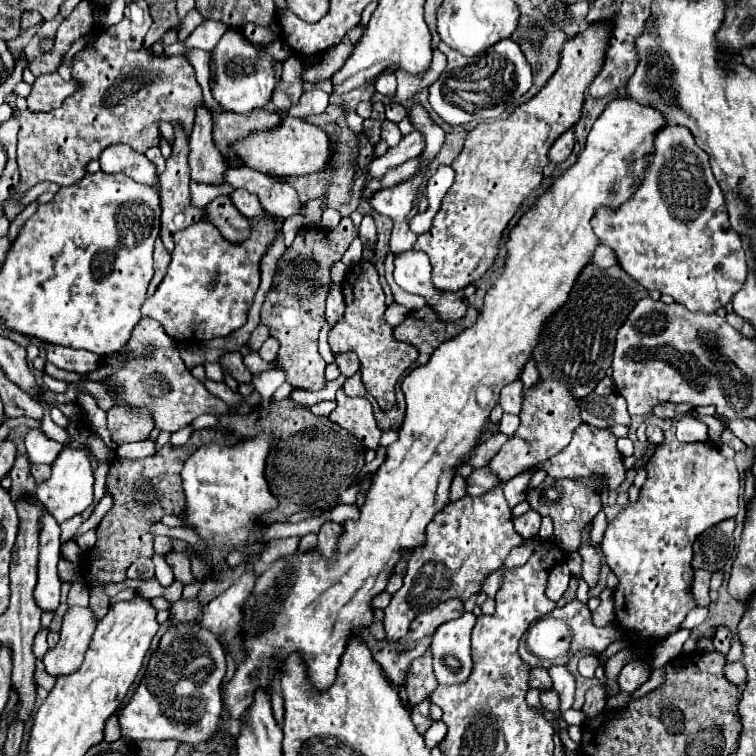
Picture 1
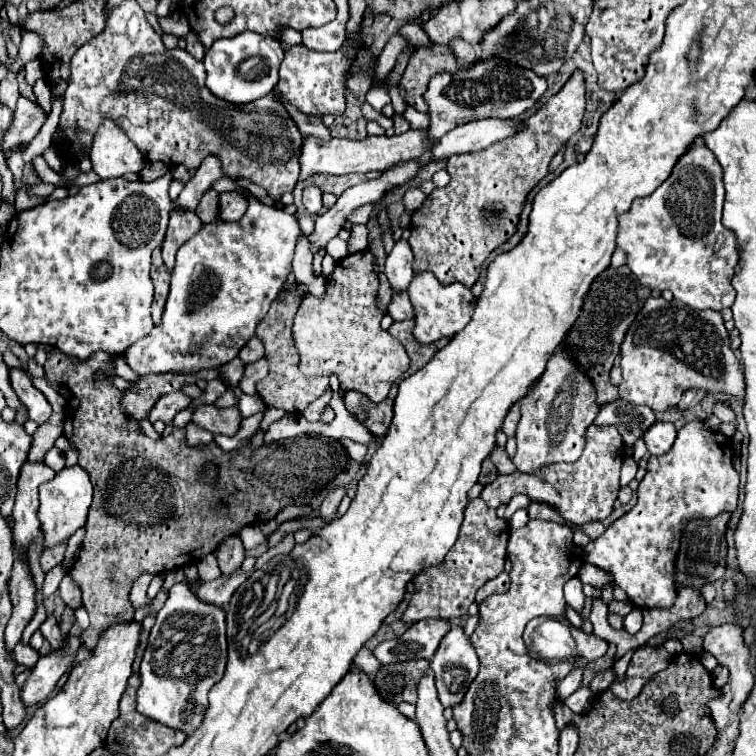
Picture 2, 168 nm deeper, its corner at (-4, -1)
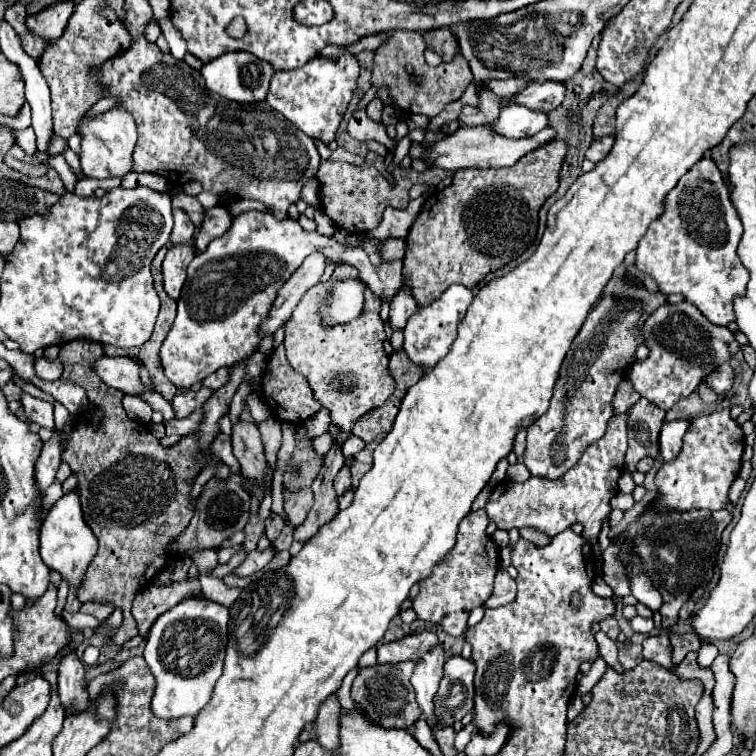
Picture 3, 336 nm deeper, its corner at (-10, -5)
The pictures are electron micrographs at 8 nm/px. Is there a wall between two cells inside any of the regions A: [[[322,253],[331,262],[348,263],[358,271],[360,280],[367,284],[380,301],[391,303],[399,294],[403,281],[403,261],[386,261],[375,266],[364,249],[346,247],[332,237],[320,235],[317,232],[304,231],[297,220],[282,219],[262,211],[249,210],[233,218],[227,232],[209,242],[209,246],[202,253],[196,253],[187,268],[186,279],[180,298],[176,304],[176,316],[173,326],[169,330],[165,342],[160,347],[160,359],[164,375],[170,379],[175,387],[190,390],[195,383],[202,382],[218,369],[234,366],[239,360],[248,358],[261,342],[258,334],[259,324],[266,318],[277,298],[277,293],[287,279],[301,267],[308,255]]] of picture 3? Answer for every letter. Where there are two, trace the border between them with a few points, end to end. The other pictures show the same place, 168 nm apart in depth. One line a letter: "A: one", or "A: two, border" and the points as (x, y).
A: one

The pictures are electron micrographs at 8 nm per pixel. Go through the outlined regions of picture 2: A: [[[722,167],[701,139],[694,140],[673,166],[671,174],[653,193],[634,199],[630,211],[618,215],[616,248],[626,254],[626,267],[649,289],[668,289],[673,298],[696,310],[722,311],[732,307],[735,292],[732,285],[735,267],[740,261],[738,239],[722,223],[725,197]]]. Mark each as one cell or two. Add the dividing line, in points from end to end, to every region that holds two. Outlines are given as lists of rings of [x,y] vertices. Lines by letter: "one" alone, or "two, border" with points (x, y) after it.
A: one

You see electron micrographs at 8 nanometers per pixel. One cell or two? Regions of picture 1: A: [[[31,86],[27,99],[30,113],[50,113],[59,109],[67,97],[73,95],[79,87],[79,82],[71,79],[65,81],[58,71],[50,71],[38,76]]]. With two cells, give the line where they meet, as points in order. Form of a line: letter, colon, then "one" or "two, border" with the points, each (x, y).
A: one

